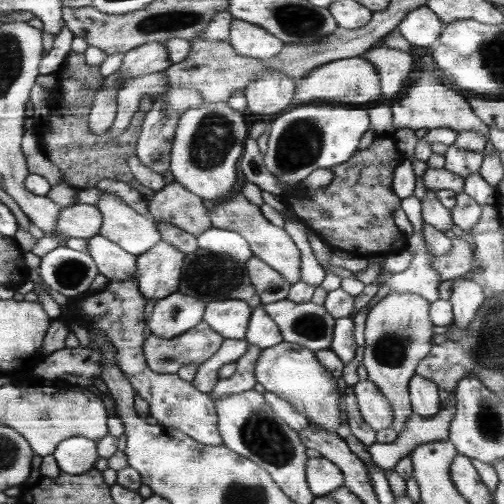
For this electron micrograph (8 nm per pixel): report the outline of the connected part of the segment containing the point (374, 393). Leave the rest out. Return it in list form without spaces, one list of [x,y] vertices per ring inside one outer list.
[[[365,379],[353,385],[358,408],[362,419],[376,432],[384,428],[392,427],[395,419],[395,410],[388,401],[387,396],[375,384],[374,381]]]

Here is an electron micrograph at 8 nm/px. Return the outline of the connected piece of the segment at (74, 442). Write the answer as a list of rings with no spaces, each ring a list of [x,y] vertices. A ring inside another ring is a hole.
[[[73,436],[59,444],[54,456],[63,472],[83,475],[91,471],[101,459],[99,441],[88,436]]]

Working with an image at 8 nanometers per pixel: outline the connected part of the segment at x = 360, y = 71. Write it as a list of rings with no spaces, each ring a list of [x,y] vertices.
[[[362,55],[342,60],[335,60],[324,66],[313,69],[308,74],[297,80],[293,94],[296,104],[310,104],[310,102],[352,102],[364,104],[380,96],[381,81],[379,70],[372,62]]]

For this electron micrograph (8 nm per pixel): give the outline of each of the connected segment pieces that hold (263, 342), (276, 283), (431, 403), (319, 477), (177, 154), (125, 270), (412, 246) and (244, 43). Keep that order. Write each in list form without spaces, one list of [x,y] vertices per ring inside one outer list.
[[[262,305],[253,309],[249,321],[245,333],[245,340],[249,344],[266,349],[284,342],[282,330],[275,324],[275,319],[268,316]]]
[[[254,255],[245,264],[251,276],[251,284],[258,290],[259,296],[264,296],[264,305],[286,299],[292,286],[286,277]]]
[[[418,373],[410,382],[410,398],[411,409],[423,418],[434,417],[442,408],[436,383]]]
[[[324,457],[308,458],[307,483],[316,497],[326,495],[343,485],[340,468]]]
[[[229,102],[204,103],[201,107],[191,108],[182,115],[173,146],[172,172],[179,183],[187,186],[192,192],[208,200],[222,200],[235,194],[236,162],[244,152],[244,140],[249,134],[246,122],[240,111],[233,109]]]
[[[100,234],[88,240],[89,252],[99,266],[101,274],[116,282],[136,279],[139,256],[128,252],[116,241]]]
[[[413,231],[408,239],[407,251],[413,254],[412,261],[408,269],[396,274],[384,276],[384,285],[390,289],[390,293],[416,293],[430,302],[436,302],[439,299],[440,273],[432,266],[432,260],[435,258],[426,251],[426,242],[422,231]]]
[[[232,19],[231,43],[238,54],[266,60],[277,56],[284,41],[260,25]]]

